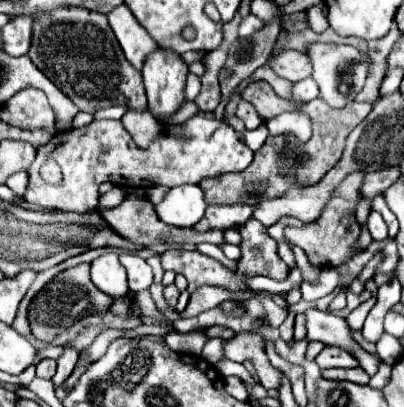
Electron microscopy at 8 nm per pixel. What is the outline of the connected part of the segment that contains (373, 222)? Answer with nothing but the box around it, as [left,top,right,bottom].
[368,211,388,241]

